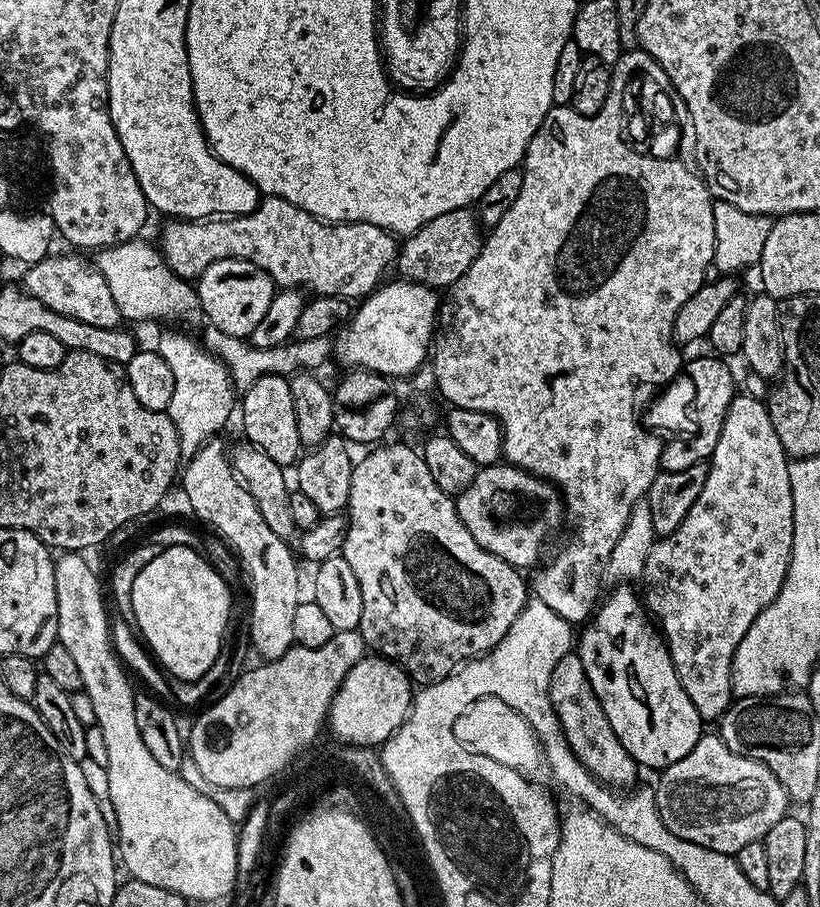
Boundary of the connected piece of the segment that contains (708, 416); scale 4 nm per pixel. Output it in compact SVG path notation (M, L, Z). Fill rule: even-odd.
M715 354L707 355L696 356L686 364L686 375L693 380L696 387L694 413L697 430L687 439L672 438L665 443L660 455L660 466L663 471L686 470L686 466L705 463L711 457L714 446L718 442L718 434L722 434L722 422L730 410L730 402L738 395L736 380L732 377L731 370L724 365L727 363Z

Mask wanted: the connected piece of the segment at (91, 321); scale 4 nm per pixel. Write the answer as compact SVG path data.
M49 254L37 264L27 265L22 281L25 292L29 292L38 302L42 302L50 310L60 316L74 318L90 326L103 328L121 327L122 317L118 310L118 302L114 302L114 294L110 294L110 286L106 286L106 278L96 269L91 259L83 260L83 255L56 256Z

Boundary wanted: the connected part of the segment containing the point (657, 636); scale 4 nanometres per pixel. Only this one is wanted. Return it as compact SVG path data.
M632 586L620 587L624 588L616 588L609 596L607 593L603 597L602 603L597 607L594 615L579 629L578 655L582 658L582 666L586 666L586 678L590 678L590 686L596 691L598 702L602 702L602 710L606 710L606 718L610 718L610 726L614 726L614 734L618 734L618 742L622 742L622 746L626 746L626 750L636 759L637 765L641 769L656 768L655 770L663 770L670 767L674 762L686 758L686 754L690 754L690 750L694 750L694 746L702 735L702 729L700 729L702 721L698 710L694 710L694 702L690 702L690 694L686 694L686 690L682 690L682 682L678 682L678 674L674 670L674 662L670 658L670 650L664 642L664 637L659 627L654 623L653 617L642 603L637 589L635 592L634 589L628 588Z

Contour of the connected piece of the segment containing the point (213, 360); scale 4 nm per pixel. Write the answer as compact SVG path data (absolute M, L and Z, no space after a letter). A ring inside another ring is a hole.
M182 332L164 333L156 350L173 371L174 391L167 414L178 432L179 452L183 461L192 460L205 441L220 434L232 412L235 413L236 387L228 368L197 339Z

